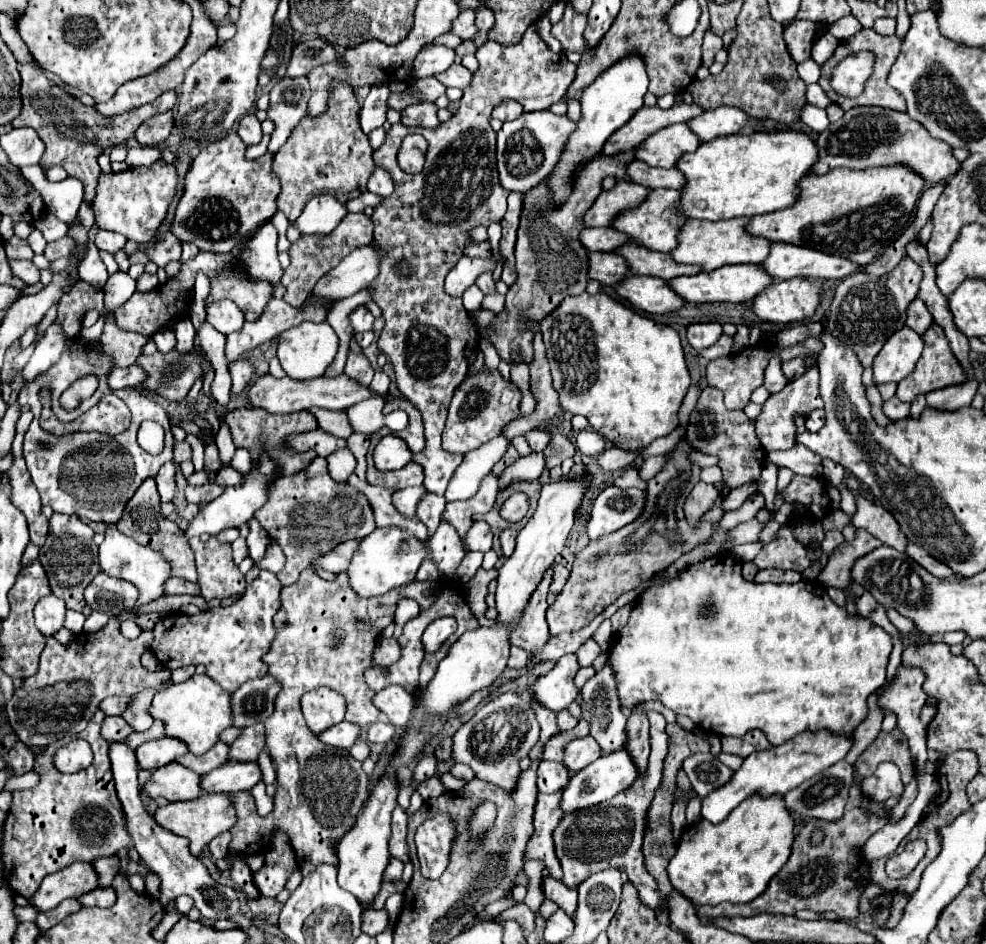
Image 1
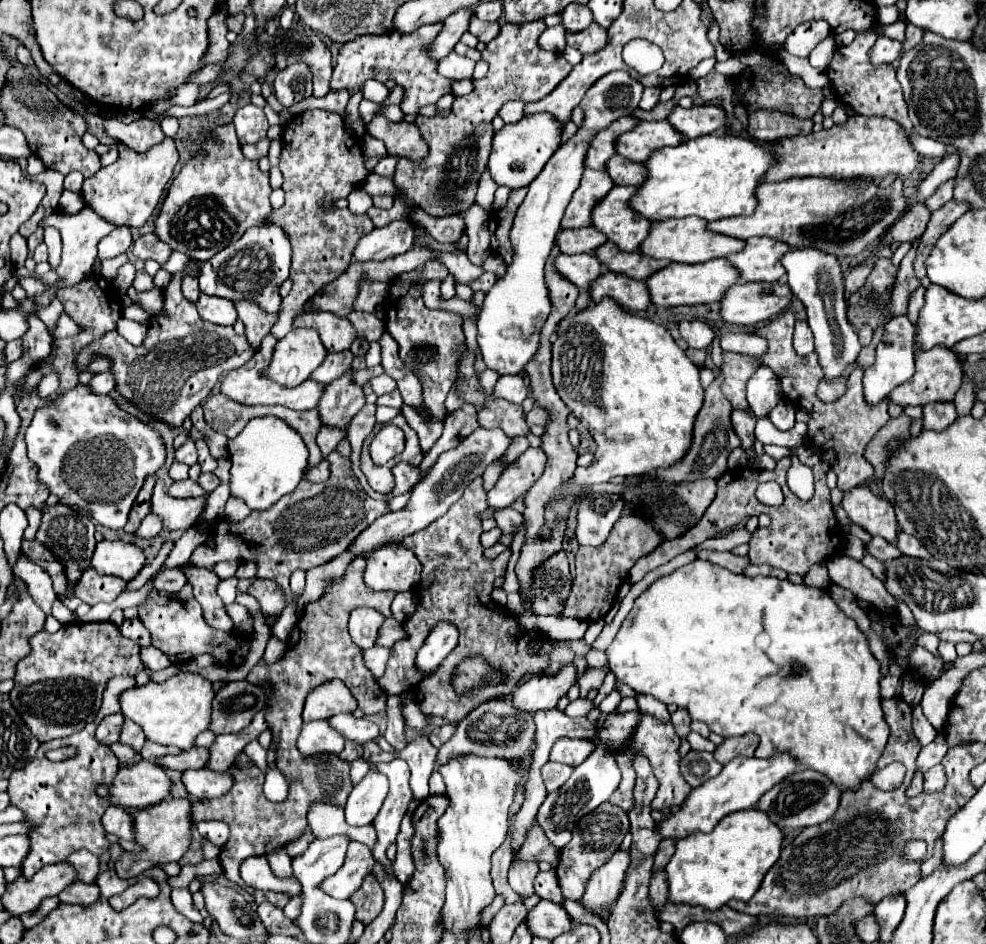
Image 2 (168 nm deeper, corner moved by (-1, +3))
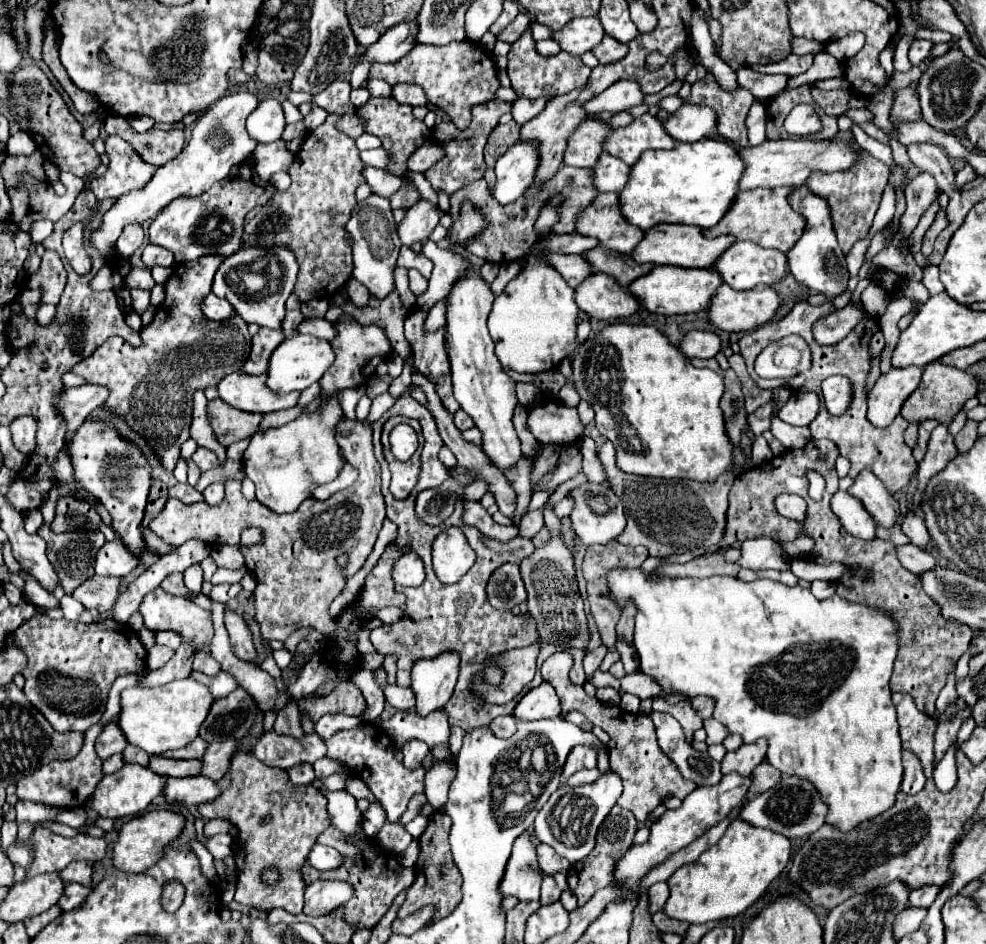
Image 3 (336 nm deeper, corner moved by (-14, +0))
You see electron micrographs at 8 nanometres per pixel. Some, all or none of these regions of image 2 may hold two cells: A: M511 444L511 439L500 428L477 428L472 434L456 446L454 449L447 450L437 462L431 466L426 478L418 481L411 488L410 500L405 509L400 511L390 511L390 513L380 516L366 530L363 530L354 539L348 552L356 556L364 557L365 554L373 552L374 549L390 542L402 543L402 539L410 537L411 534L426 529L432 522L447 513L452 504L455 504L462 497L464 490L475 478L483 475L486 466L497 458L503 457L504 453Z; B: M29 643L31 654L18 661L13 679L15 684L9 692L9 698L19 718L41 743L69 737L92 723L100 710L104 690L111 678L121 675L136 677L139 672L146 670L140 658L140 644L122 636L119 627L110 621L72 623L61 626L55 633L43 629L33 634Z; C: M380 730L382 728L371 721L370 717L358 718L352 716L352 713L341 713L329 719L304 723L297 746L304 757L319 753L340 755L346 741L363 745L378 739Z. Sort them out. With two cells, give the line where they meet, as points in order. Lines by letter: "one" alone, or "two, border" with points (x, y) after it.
A: one
B: one
C: two, border (329, 719), (329, 723), (347, 740)

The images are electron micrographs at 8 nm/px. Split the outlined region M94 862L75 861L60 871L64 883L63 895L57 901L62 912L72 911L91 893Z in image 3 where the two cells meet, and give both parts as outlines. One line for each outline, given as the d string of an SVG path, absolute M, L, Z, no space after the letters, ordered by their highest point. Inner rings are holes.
M75 861L67 865L65 869L60 871L59 877L62 877L64 884L80 883L84 887L92 887L92 871L94 862Z
M67 883L64 884L63 895L57 901L62 912L72 911L75 907L79 906L89 893L92 887L84 887L80 883Z

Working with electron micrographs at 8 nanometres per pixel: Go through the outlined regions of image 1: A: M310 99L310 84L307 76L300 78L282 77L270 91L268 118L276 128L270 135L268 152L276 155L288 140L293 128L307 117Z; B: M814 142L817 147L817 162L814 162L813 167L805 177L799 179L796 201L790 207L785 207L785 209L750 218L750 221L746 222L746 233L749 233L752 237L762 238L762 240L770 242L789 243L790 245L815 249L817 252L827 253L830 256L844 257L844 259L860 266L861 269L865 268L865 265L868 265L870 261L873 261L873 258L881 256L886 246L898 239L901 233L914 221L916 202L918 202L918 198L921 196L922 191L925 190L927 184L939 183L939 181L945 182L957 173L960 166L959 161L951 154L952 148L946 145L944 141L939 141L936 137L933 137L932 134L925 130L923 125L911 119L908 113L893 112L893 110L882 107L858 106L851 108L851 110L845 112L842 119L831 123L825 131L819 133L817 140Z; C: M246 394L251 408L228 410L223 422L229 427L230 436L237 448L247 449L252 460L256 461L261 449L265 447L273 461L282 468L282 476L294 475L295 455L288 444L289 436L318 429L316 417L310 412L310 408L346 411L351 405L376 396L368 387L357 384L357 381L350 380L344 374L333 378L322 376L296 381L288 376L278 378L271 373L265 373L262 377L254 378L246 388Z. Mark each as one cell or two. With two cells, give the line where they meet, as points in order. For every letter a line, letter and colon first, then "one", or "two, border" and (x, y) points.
A: one
B: two, border (809, 173), (823, 174), (837, 166), (859, 169), (901, 164), (920, 176), (926, 184)
C: two, border (251, 408), (260, 407), (273, 413), (309, 410)

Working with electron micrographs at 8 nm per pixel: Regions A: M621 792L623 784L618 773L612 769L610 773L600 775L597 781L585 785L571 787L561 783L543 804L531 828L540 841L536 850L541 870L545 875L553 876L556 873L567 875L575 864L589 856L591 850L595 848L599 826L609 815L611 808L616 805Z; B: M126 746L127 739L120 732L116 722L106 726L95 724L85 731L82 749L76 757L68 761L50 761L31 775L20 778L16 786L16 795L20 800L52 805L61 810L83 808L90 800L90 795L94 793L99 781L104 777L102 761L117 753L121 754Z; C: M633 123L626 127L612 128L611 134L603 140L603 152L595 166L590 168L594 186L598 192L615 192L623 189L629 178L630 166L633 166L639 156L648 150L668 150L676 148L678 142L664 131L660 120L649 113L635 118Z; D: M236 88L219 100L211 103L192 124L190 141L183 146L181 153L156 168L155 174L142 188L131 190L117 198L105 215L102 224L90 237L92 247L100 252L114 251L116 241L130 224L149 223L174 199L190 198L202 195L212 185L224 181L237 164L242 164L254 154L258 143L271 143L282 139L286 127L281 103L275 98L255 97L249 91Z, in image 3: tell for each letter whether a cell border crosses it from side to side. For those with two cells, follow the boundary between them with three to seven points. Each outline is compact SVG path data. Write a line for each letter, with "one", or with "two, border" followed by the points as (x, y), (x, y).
A: two, border (540, 844), (548, 844), (573, 866)
B: two, border (104, 726), (96, 736), (93, 745), (95, 753), (102, 760)
C: two, border (603, 152), (605, 151), (616, 156), (629, 166)
D: two, border (260, 99), (245, 120), (246, 131), (258, 142)

